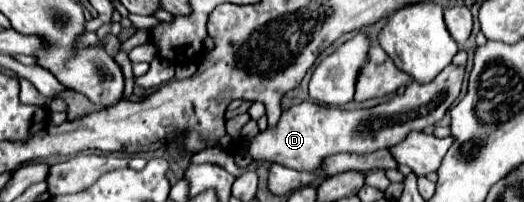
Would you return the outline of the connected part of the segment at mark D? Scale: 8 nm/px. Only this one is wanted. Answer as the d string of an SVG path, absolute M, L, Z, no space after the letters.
M450 64L430 84L408 84L402 96L394 96L368 110L342 110L320 106L314 102L300 102L284 110L278 124L260 132L250 142L250 156L256 160L282 164L298 172L318 172L322 160L340 152L368 154L380 148L390 148L406 138L408 132L422 132L444 118L446 110L460 96L464 66Z

